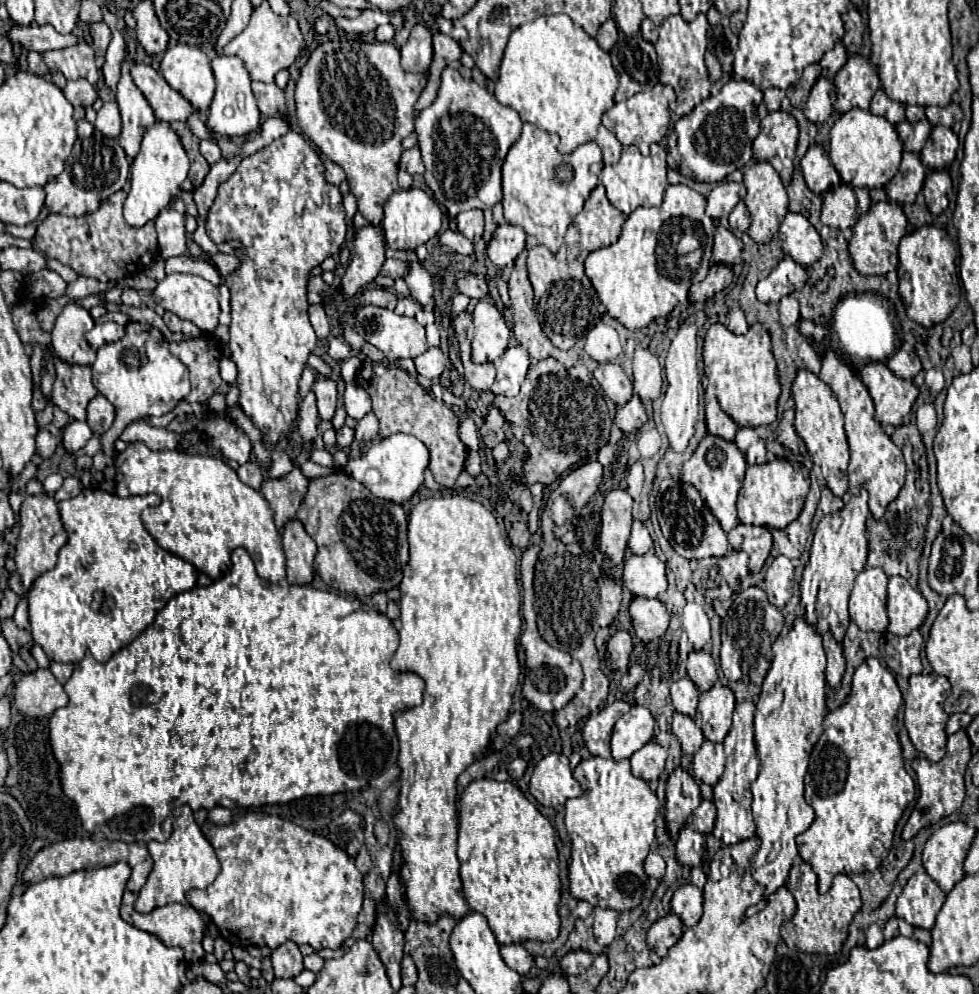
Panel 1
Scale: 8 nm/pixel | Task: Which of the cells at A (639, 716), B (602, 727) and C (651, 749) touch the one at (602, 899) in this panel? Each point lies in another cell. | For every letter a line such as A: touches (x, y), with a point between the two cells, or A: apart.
A: touches (618, 760)
B: touches (601, 756)
C: touches (633, 774)

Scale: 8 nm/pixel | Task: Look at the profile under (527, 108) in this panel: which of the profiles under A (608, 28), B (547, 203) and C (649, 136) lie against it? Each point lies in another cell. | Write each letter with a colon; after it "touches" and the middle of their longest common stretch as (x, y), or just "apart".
A: touches (600, 46)
B: touches (558, 138)
C: touches (604, 112)

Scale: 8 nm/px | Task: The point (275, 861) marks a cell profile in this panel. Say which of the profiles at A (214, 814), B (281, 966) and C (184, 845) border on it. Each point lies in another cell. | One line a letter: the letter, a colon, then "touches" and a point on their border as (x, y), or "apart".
A: touches (221, 824)
B: touches (286, 942)
C: touches (217, 860)

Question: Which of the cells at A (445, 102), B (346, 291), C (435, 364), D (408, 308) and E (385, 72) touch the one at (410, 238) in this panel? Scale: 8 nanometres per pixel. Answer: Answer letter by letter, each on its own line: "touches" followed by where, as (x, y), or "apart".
A: touches (439, 205)
B: touches (382, 234)
C: apart
D: apart
E: touches (384, 204)

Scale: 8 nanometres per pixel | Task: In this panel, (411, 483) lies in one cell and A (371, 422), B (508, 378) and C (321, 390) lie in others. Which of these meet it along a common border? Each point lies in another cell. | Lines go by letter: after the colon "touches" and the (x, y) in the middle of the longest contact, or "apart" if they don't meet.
A: touches (373, 441)
B: apart
C: apart

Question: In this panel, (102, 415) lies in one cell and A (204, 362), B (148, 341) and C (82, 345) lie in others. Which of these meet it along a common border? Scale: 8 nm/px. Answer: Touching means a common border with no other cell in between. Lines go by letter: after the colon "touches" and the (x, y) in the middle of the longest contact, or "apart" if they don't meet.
A: apart
B: touches (113, 408)
C: apart

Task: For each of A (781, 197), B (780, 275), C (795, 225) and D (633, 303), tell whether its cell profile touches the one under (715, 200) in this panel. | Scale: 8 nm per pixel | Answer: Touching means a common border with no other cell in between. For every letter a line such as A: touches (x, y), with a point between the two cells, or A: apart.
A: touches (745, 188)
B: apart
C: apart
D: touches (705, 209)

